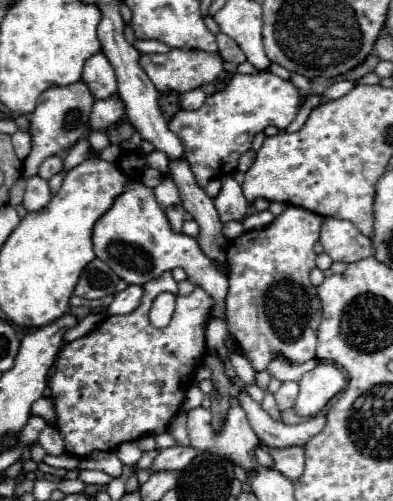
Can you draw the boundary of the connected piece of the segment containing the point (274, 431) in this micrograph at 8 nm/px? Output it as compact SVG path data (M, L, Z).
M243 390L237 394L237 400L243 406L243 410L247 412L247 418L251 422L255 434L269 448L305 446L309 442L309 438L313 438L315 434L319 434L323 430L323 426L325 426L325 416L315 416L315 418L309 418L309 420L305 420L301 424L295 424L295 426L289 426L289 424L283 424L283 422L275 422Z

